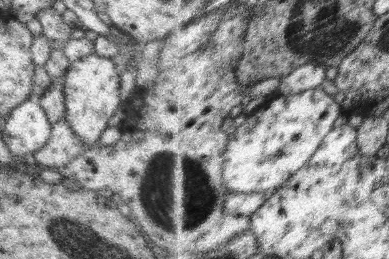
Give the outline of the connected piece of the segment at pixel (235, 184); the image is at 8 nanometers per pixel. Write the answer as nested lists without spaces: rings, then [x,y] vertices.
[[[321,85],[300,94],[288,96],[277,95],[265,105],[251,113],[245,123],[238,127],[232,135],[226,153],[225,181],[232,192],[237,193],[267,193],[269,196],[281,189],[299,170],[312,161],[312,157],[322,147],[326,138],[335,129],[337,119],[344,113],[342,103],[335,101]]]

